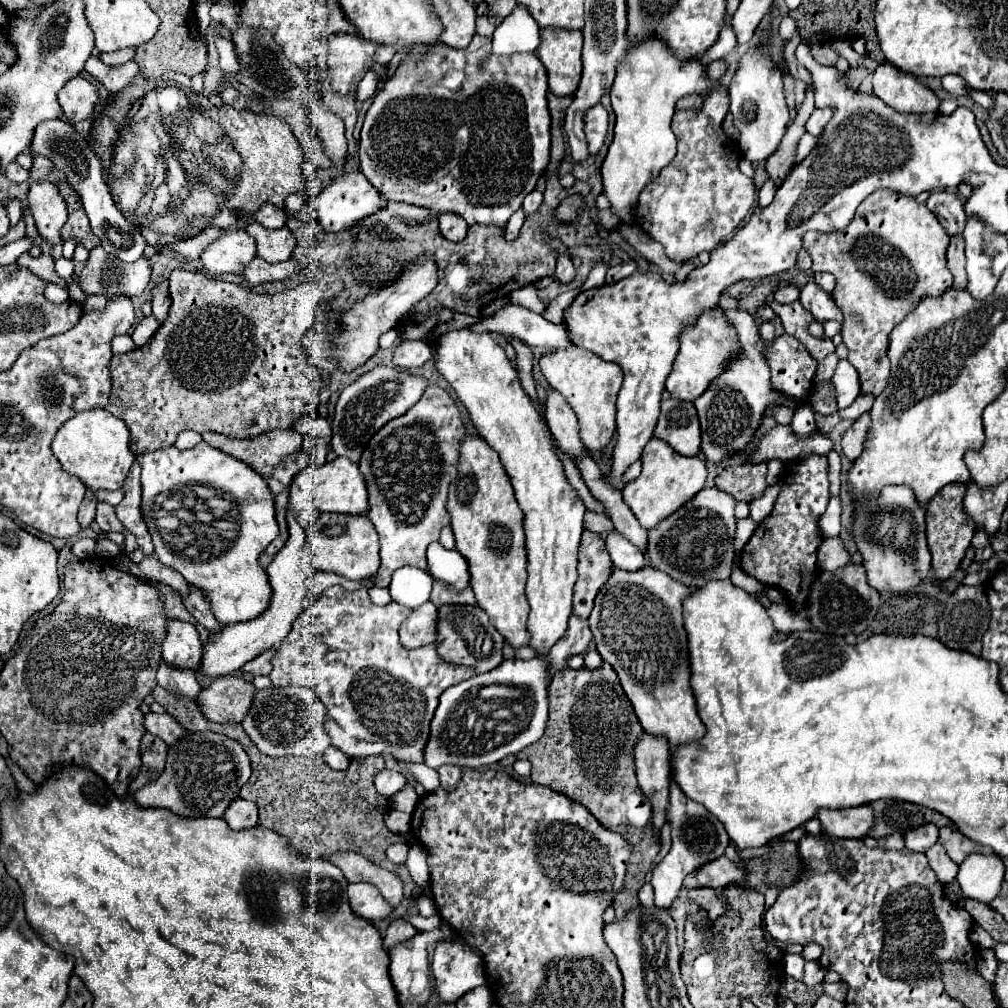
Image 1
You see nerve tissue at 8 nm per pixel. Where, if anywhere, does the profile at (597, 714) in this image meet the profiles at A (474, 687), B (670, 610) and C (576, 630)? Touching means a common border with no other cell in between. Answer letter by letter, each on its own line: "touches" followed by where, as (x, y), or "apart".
A: touches (546, 722)
B: touches (625, 693)
C: touches (559, 670)

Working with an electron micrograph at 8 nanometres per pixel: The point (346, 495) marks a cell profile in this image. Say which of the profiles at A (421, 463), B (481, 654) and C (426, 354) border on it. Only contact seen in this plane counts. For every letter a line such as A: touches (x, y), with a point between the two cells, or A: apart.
A: touches (365, 486)
B: apart
C: apart

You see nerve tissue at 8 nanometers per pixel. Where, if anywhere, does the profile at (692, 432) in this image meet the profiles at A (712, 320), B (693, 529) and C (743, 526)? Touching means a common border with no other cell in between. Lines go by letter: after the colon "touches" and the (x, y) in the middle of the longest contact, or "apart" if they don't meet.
A: touches (682, 399)
B: apart
C: apart

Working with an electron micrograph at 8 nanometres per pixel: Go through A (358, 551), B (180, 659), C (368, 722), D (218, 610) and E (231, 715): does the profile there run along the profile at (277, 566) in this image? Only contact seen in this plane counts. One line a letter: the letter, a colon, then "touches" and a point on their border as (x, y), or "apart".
A: touches (302, 548)
B: touches (200, 657)
C: touches (283, 639)
D: touches (264, 610)
E: touches (222, 675)

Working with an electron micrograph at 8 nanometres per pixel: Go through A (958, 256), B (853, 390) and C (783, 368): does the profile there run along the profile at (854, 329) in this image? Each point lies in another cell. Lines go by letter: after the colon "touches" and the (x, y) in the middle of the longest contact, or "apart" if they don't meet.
A: touches (946, 262)
B: touches (857, 372)
C: apart

